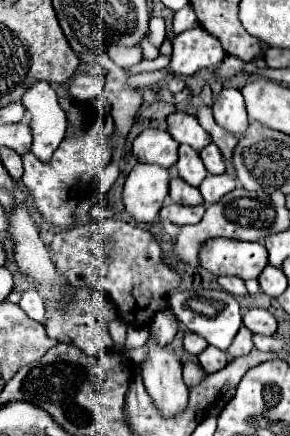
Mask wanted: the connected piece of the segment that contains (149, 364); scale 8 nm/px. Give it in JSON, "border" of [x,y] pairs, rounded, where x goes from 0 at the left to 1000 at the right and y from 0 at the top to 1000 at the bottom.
{"border":[[[521,787],[514,819],[486,846],[500,892],[555,952],[597,956],[638,943],[652,897],[624,865],[624,828],[583,796],[541,796]]]}

